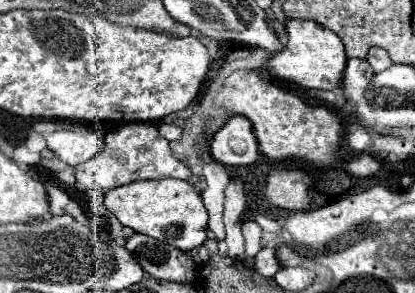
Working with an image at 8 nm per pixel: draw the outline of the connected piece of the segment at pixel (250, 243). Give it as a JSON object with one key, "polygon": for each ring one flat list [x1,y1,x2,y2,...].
{"polygon":[[243,221,241,231,245,237,245,255,257,257,257,253,261,251,261,235,263,235,261,227,255,221]]}

